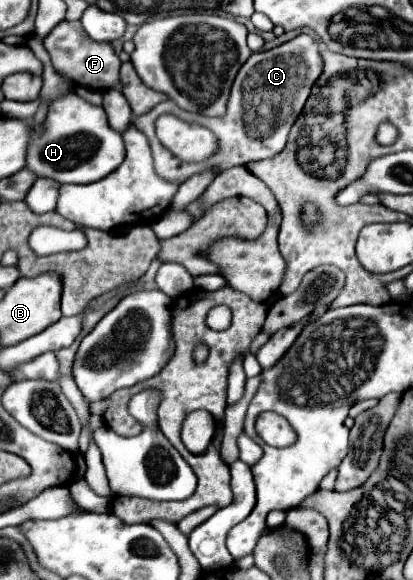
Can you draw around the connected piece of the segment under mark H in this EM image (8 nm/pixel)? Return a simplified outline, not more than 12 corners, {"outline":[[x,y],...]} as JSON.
{"outline":[[76,93],[32,127],[26,169],[94,183],[124,161],[106,111]]}

